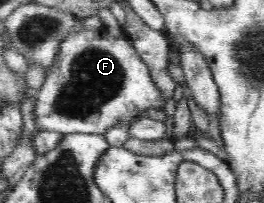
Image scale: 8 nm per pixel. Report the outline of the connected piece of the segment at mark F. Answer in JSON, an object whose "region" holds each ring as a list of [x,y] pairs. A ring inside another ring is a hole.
{"region":[[[103,26],[92,30],[77,30],[74,27],[58,43],[57,54],[50,69],[46,71],[45,81],[36,98],[35,124],[37,130],[43,131],[104,135],[111,126],[119,122],[135,122],[143,110],[162,110],[165,103],[163,91],[156,85],[148,63],[137,54],[136,46],[133,46],[125,32],[113,34],[113,30],[106,30]]]}

